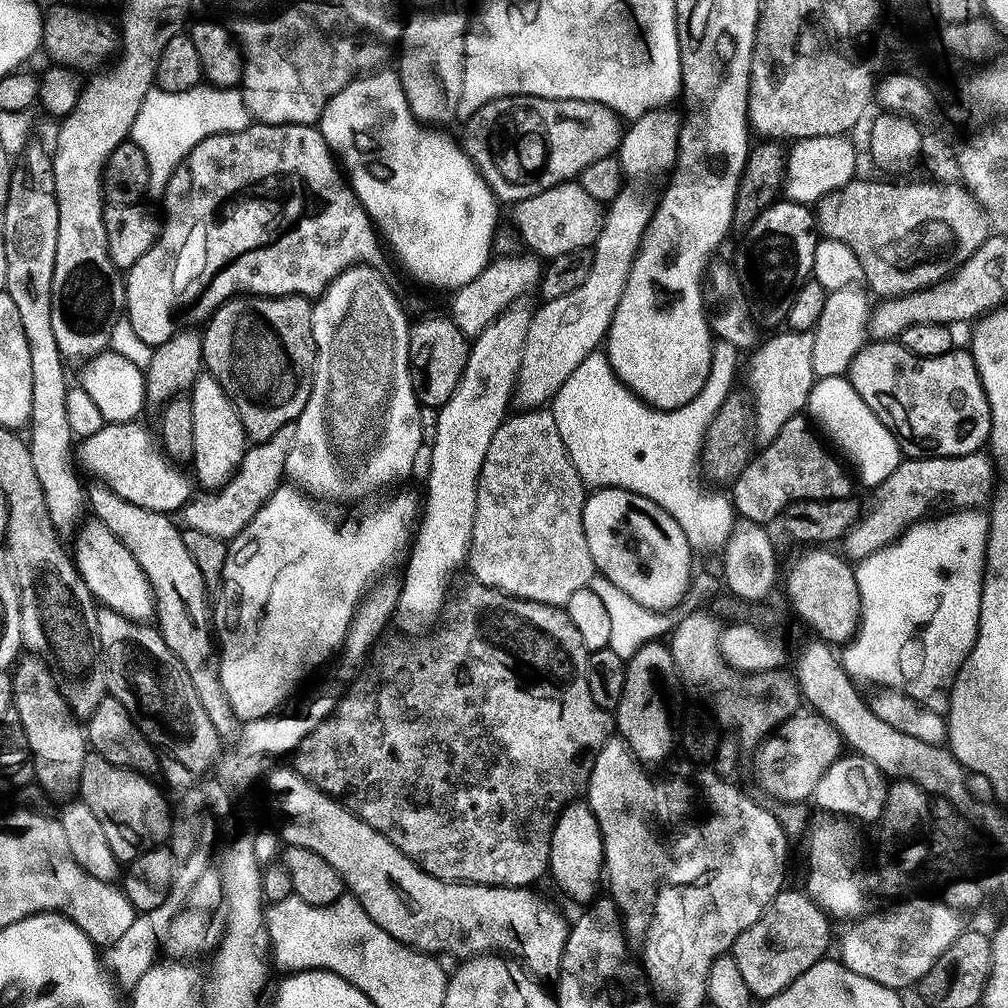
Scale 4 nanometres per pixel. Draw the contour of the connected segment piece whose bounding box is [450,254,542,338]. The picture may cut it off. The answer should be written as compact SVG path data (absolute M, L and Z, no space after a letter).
M521 254L517 256L502 256L493 259L466 286L455 289L450 315L452 321L462 330L465 336L475 338L497 316L503 314L507 308L511 308L528 291L535 289L541 281L542 264L535 255Z

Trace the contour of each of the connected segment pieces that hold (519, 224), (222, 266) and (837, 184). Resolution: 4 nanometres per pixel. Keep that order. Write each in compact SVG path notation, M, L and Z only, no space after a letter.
M579 181L548 187L541 194L521 197L514 208L512 222L525 247L537 257L551 260L573 255L593 247L603 227L603 203L589 196Z
M252 122L242 130L223 132L202 138L202 142L198 142L198 146L194 146L194 150L190 150L190 154L186 154L184 161L178 166L178 170L174 170L174 174L170 176L162 203L164 203L164 212L162 211L160 236L154 242L154 246L150 246L150 250L146 250L146 254L142 254L142 258L138 258L138 262L134 262L134 266L127 269L124 281L126 318L130 322L130 326L134 326L134 334L138 334L138 338L142 338L142 342L153 346L166 342L170 337L176 335L178 331L176 311L179 308L186 319L204 322L217 308L221 308L233 296L241 294L319 298L330 286L330 282L334 282L334 278L346 271L347 268L352 268L356 264L375 265L376 259L380 256L380 248L382 249L375 224L372 223L362 202L354 194L336 157L328 149L326 138L322 138L319 127L311 124Z
M805 135L786 152L784 165L783 195L795 204L815 205L834 191L846 186L857 175L856 148L847 135Z

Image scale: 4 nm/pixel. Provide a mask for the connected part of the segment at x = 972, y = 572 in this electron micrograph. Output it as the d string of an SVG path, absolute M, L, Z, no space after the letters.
M952 510L947 514L940 514L937 520L925 518L918 524L906 529L892 544L880 548L874 554L870 554L865 560L855 565L858 594L861 598L861 612L859 628L854 639L847 645L848 660L846 667L853 677L861 676L864 680L873 680L876 686L883 686L888 690L903 692L905 696L911 696L913 700L921 702L931 701L931 696L936 696L940 691L947 689L956 679L956 673L964 665L964 659L970 654L970 650L976 641L976 631L980 621L980 595L984 585L984 555L988 545L988 516L980 510Z

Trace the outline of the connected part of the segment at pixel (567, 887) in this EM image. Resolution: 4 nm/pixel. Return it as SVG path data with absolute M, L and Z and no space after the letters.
M587 803L571 804L561 807L555 817L548 866L550 876L556 879L557 886L570 899L577 900L580 906L584 906L597 899L596 891L599 890L600 884L602 888L604 839L600 837L600 827Z

